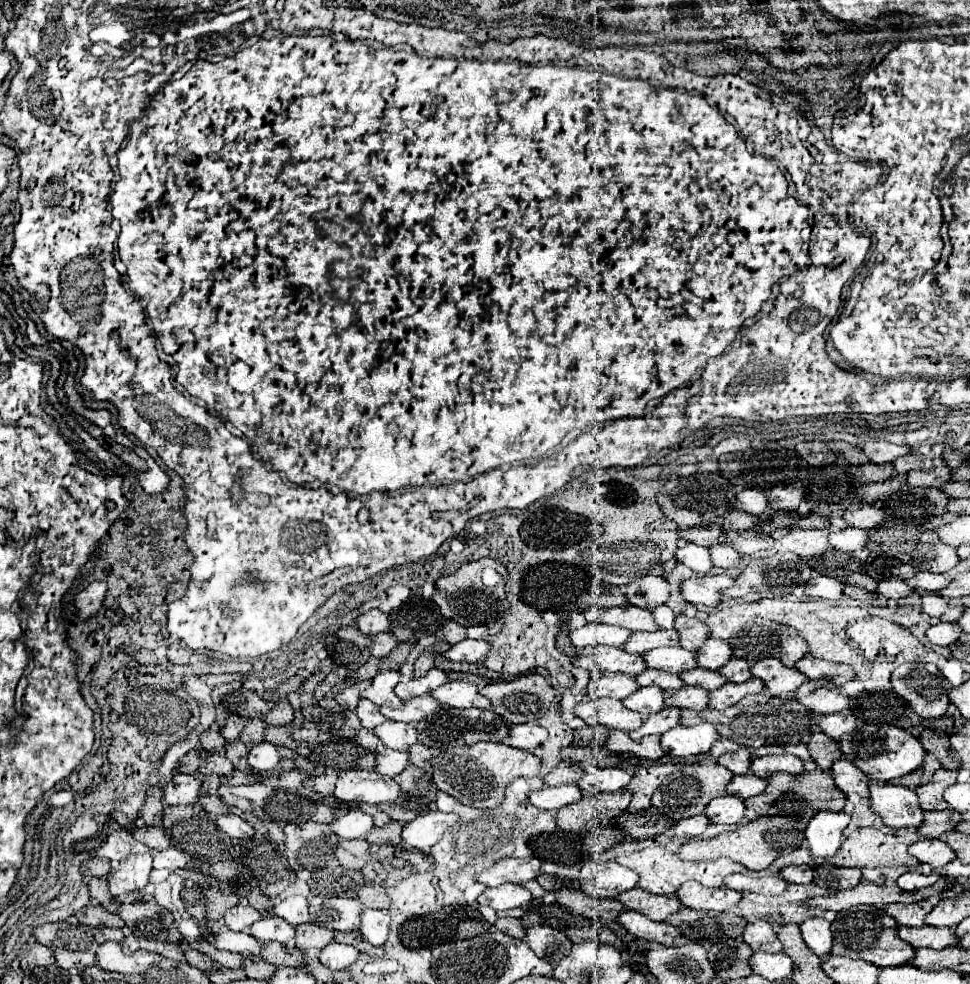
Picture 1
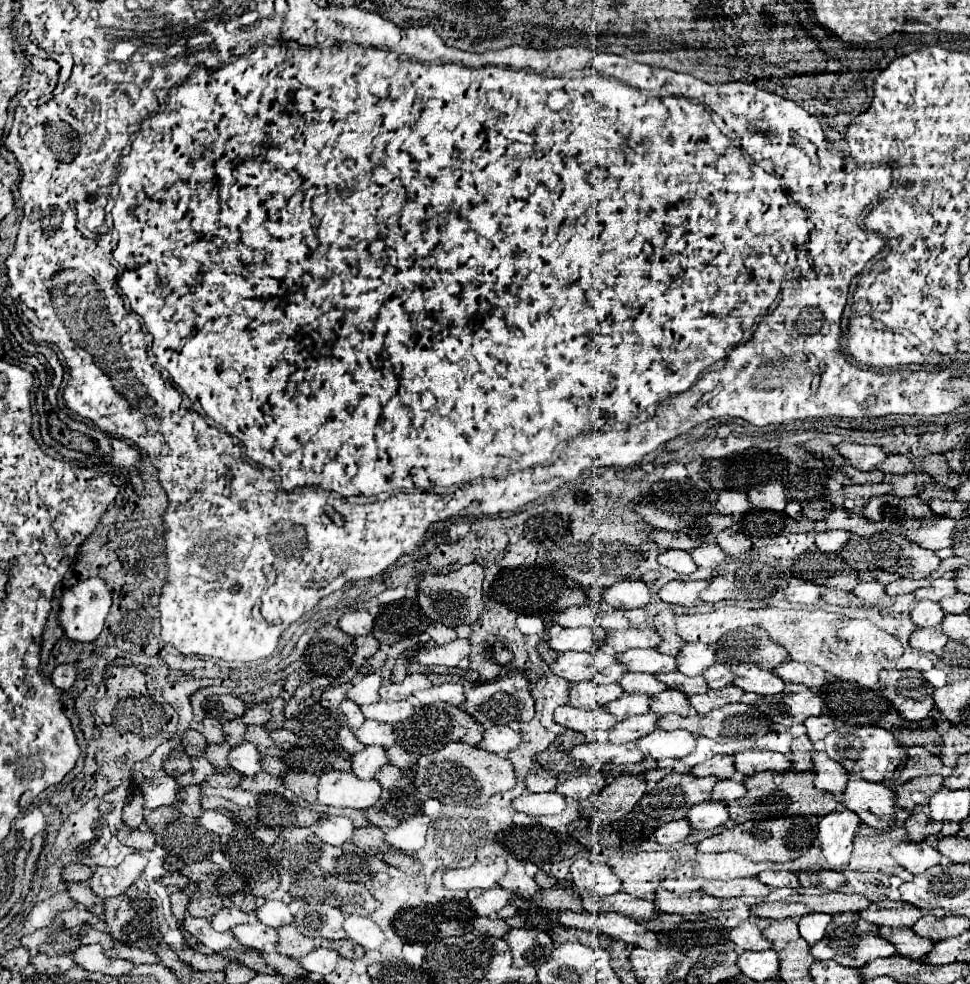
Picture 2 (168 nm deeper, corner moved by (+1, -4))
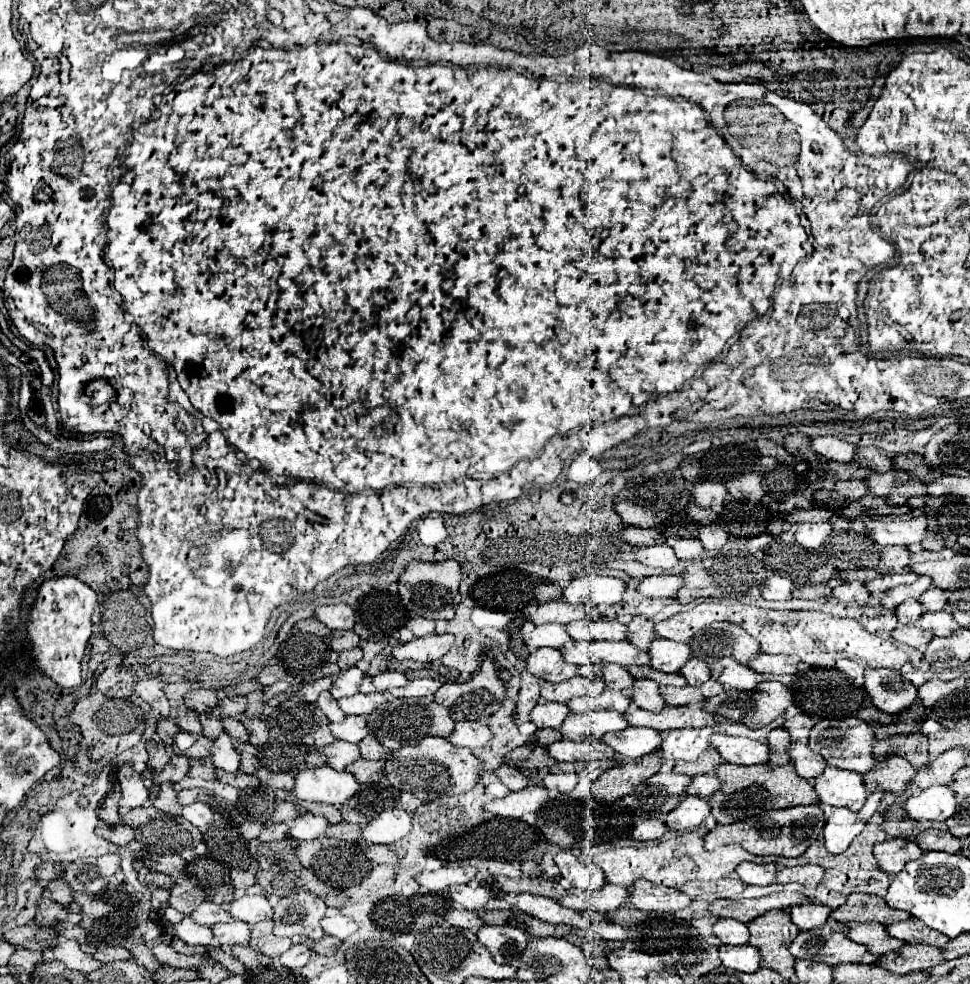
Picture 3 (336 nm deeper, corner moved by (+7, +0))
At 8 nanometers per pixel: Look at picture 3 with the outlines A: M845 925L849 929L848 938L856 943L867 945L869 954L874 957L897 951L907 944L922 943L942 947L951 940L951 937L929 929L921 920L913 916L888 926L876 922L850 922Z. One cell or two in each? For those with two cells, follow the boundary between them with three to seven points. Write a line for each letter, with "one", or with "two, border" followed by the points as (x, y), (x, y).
A: two, border (887, 926), (886, 929), (889, 934), (906, 944)

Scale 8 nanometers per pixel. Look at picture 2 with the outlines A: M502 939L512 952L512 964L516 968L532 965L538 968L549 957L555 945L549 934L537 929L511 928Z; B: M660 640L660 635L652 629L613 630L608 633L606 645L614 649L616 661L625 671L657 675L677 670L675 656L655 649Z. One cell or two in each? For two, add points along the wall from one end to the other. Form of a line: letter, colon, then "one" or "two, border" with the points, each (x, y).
A: one
B: two, border (654, 648), (632, 647), (616, 654)

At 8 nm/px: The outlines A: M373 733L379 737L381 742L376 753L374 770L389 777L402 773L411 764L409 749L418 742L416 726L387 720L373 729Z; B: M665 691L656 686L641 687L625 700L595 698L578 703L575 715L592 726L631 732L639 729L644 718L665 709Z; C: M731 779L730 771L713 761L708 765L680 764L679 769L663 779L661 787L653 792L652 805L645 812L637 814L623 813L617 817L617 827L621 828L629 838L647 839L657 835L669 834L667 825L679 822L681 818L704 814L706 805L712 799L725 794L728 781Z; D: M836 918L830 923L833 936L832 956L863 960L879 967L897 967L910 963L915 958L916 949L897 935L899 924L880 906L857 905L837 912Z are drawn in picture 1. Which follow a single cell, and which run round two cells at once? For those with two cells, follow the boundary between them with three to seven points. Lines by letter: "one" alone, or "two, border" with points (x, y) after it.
A: two, border (381, 745), (394, 750), (408, 752)
B: two, border (623, 700), (622, 703), (626, 708), (638, 712), (643, 718)
C: one
D: one

